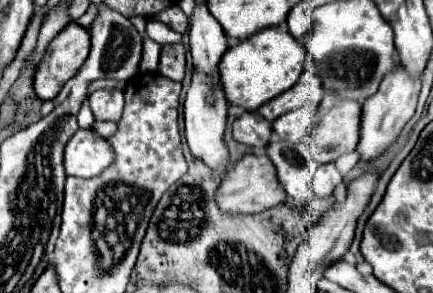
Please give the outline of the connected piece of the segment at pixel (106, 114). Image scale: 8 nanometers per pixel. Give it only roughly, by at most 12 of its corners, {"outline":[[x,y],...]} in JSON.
{"outline":[[98,89],[88,103],[96,121],[118,123],[124,93]]}

